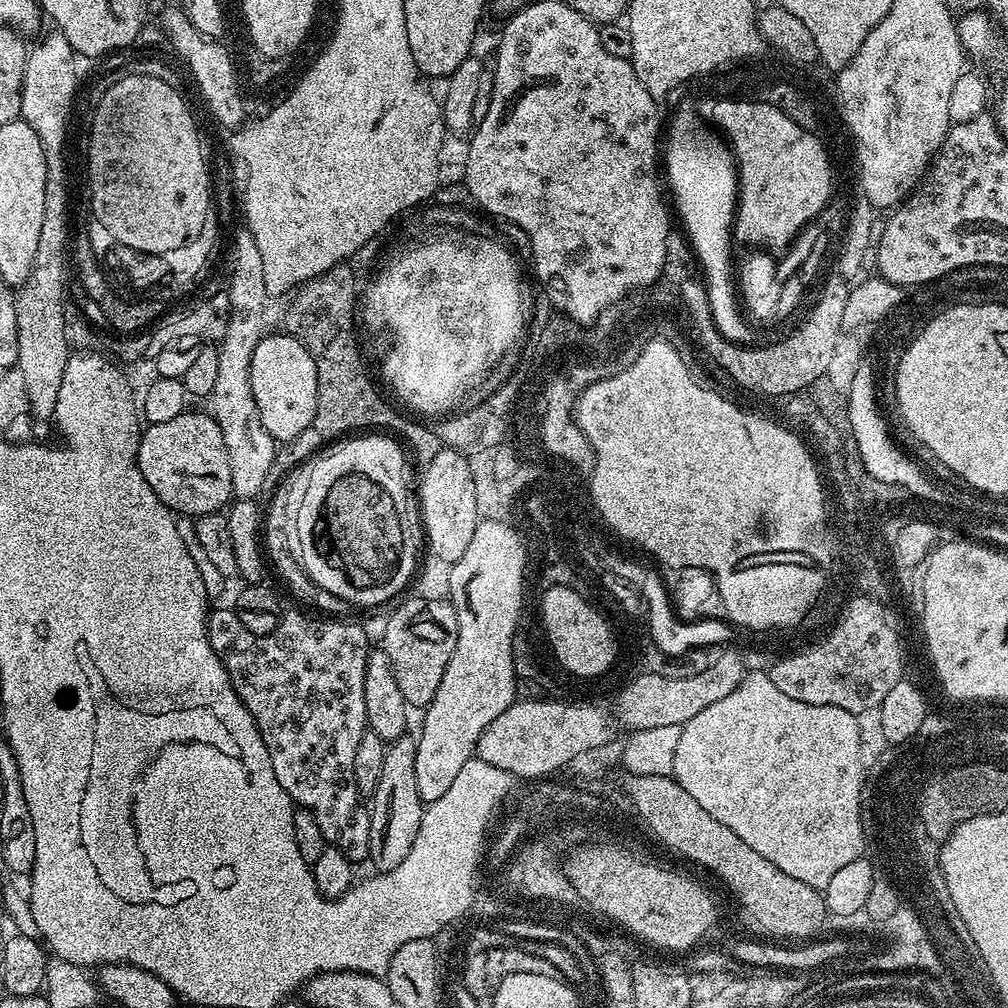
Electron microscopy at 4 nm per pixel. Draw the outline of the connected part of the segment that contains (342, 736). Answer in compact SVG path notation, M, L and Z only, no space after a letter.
M213 607L208 614L208 641L218 654L222 666L226 666L226 674L234 686L240 701L250 710L258 730L262 734L262 742L266 742L266 750L270 750L270 762L274 766L274 774L278 778L282 790L290 794L293 805L296 808L305 808L314 814L314 822L318 822L318 828L322 830L325 841L331 847L342 850L346 854L348 861L353 866L360 866L360 863L369 859L368 851L370 850L370 812L367 807L360 805L361 789L356 787L354 782L354 758L358 755L358 742L362 742L362 734L368 726L368 715L366 714L366 690L364 689L364 679L366 678L366 658L370 651L368 645L368 636L356 624L347 624L344 618L317 618L315 615L303 616L300 612L285 611L280 618L280 625L270 634L265 636L255 636L242 626L242 622L236 617L235 611L231 607L216 608Z

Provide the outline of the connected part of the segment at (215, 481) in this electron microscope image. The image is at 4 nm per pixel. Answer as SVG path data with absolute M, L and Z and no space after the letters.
M185 410L170 422L148 424L140 434L140 445L136 448L136 465L142 478L150 482L150 490L158 494L158 498L167 508L181 516L199 518L211 512L219 512L233 499L230 458L226 442L222 438L219 422L207 411Z

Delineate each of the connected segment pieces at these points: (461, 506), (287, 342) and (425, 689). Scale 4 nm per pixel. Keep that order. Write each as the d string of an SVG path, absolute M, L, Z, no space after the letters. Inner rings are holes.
M445 447L430 461L424 471L424 481L418 484L418 507L429 553L453 564L466 554L470 538L476 536L478 517L474 490L474 475L469 457Z
M265 334L258 342L250 358L249 380L262 426L266 426L277 442L283 442L298 438L302 430L312 427L318 398L318 374L314 358L306 346L292 336L279 335Z
M416 596L405 602L401 608L392 612L392 617L384 624L384 644L382 651L390 658L394 678L398 678L398 687L402 689L402 698L413 709L427 709L428 703L438 694L438 685L450 654L454 654L458 642L458 618L454 606L447 599L427 601Z

